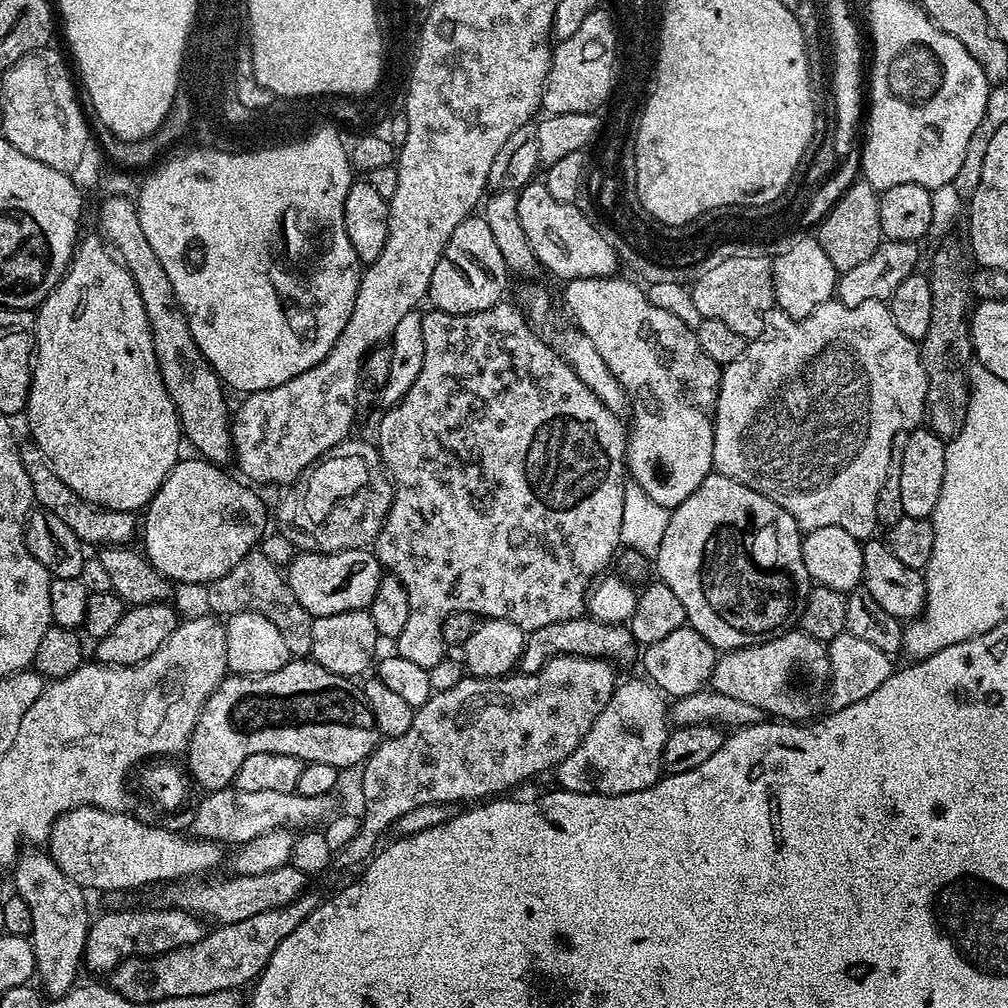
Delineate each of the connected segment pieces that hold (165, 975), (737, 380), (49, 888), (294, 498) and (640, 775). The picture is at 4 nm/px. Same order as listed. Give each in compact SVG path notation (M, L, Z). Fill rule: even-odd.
M305 891L303 896L286 906L253 914L246 918L246 922L213 927L213 932L211 929L201 940L194 942L194 946L182 946L161 956L135 956L132 960L124 960L107 973L107 987L138 1006L151 1006L159 1000L230 992L240 990L243 984L251 985L264 973L274 950L278 950L278 946L302 926L304 919L320 907L322 896L312 891Z
M882 300L862 302L862 306L846 306L839 302L827 302L813 310L810 315L800 319L792 319L787 315L776 314L771 317L770 331L745 343L744 352L734 358L734 362L723 365L720 374L720 389L716 403L716 421L714 422L714 462L711 467L717 473L731 480L750 486L750 490L758 490L766 498L778 502L786 514L796 519L801 533L808 533L824 526L838 526L852 534L861 542L873 539L877 535L876 519L880 516L880 491L888 480L888 467L894 464L894 448L892 439L901 432L907 434L913 428L921 427L926 416L924 403L928 397L926 370L920 361L920 349L917 341L906 338L902 330L894 322L894 314L890 314L887 303ZM832 384L848 384L844 392L848 396L832 396ZM852 384L908 384L908 388L852 388Z
M36 850L23 853L17 859L12 880L16 883L15 895L20 896L30 906L34 917L31 941L32 953L36 959L35 975L43 995L48 998L65 996L77 987L76 975L82 972L84 947L88 941L88 900L85 889L71 875L68 876L44 854ZM27 852L30 852L27 854Z
M355 438L322 454L285 492L280 505L274 508L274 524L300 552L368 548L392 509L392 481L379 447Z
M647 679L628 680L617 683L610 702L606 702L606 710L598 714L594 726L582 738L582 742L554 769L554 775L561 789L565 792L590 794L599 792L602 796L621 796L638 790L646 790L661 779L664 767L664 747L668 741L670 723L668 724L668 708L665 697L659 688Z

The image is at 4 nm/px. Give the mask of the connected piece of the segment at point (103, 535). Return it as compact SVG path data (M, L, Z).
M26 442L20 444L20 457L22 466L26 466L26 474L30 474L30 486L34 490L34 501L43 511L54 514L61 522L66 522L74 534L86 546L103 546L113 548L114 546L128 546L133 543L132 535L138 532L138 516L134 512L123 512L122 510L110 510L109 508L99 508L97 504L86 502L54 470L54 466L46 458L46 454L39 448L35 442Z

